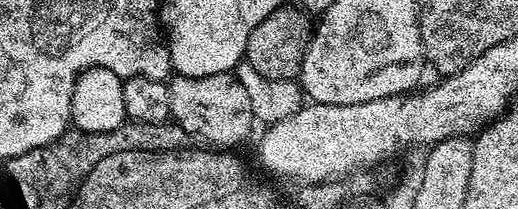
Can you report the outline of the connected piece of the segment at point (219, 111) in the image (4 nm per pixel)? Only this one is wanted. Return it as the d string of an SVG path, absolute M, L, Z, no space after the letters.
M226 72L206 78L177 75L168 84L168 93L173 119L189 137L201 136L217 149L232 150L236 148L235 144L242 143L252 132L254 111L250 94L246 94L235 75Z

